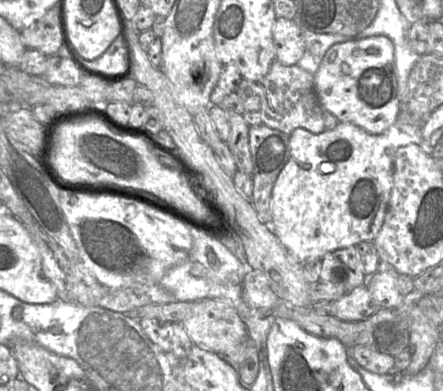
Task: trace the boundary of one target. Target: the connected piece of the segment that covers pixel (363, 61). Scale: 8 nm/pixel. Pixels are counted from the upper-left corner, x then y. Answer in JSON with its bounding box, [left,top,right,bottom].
[314,36,401,135]

